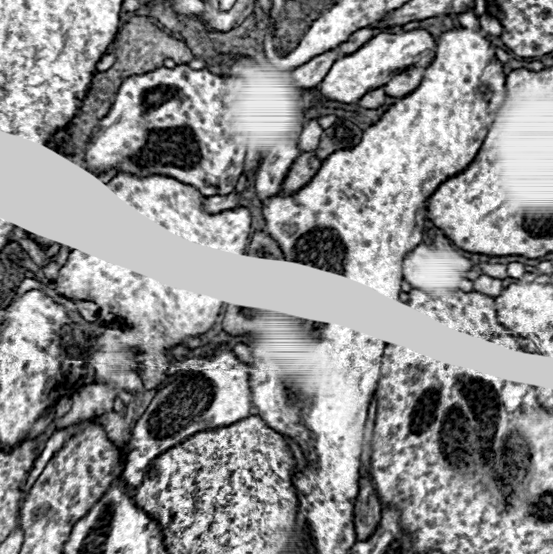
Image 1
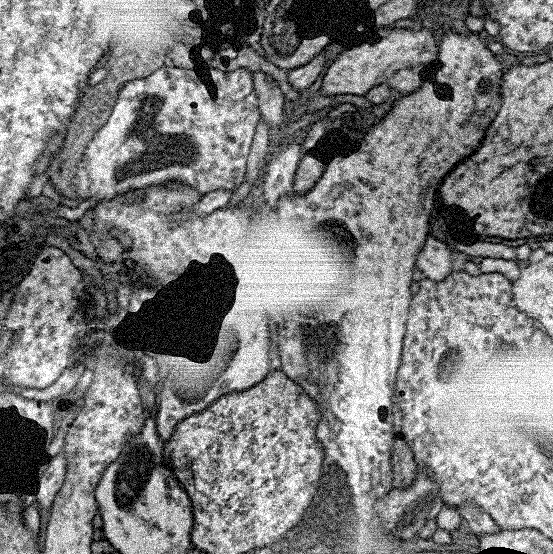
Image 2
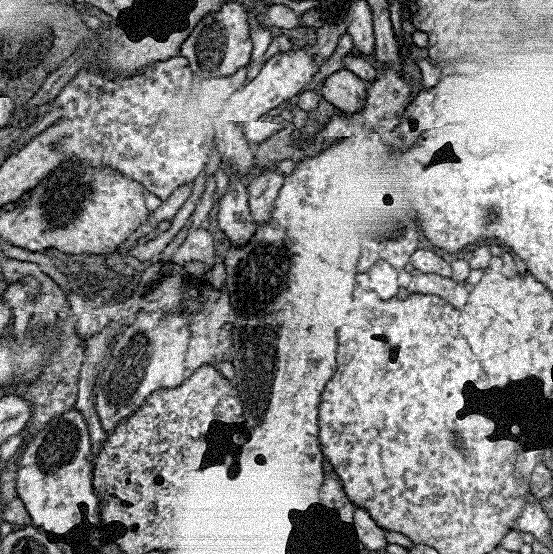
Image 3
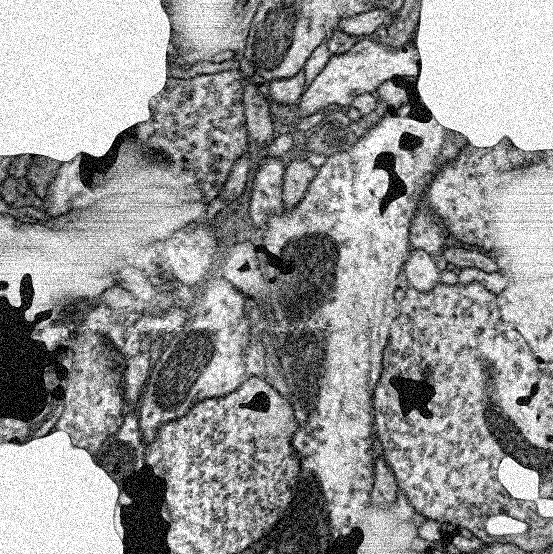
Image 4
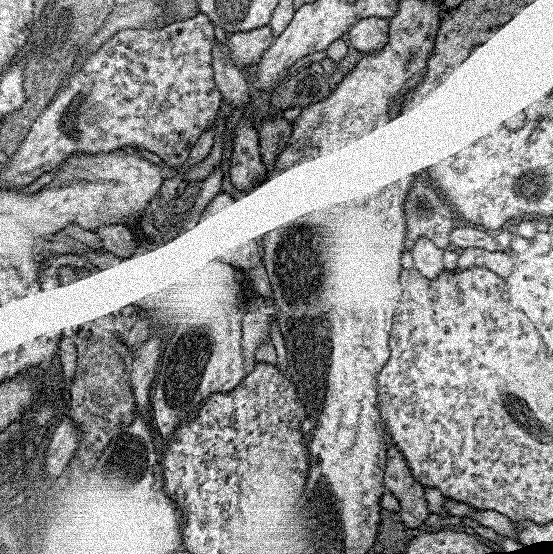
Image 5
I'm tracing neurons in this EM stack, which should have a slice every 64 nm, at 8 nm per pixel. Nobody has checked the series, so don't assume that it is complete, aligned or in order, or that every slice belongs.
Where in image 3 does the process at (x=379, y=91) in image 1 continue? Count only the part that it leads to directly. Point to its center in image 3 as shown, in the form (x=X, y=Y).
(x=308, y=103)

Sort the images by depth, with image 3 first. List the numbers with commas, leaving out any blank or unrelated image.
3, 5, 4, 2, 1

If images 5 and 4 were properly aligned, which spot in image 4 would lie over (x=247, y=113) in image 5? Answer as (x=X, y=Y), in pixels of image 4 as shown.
(x=275, y=163)

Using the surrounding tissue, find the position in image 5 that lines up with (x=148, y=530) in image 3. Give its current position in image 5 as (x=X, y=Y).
(x=224, y=538)

